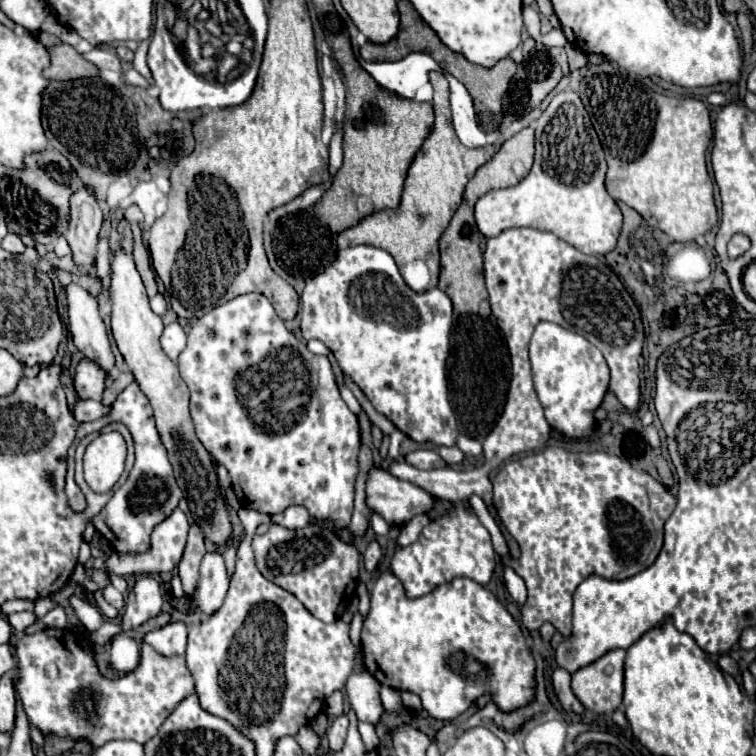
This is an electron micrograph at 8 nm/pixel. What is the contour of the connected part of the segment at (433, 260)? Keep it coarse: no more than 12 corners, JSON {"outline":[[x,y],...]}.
{"outline":[[431,72],[435,126],[409,166],[401,204],[339,232],[399,266],[427,262],[465,184],[495,146],[463,146],[447,78]]}

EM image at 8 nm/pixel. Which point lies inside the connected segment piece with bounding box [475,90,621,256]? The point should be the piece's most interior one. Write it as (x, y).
(564, 194)

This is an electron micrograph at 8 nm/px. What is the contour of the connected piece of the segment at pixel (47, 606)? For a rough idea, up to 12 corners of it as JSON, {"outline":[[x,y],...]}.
{"outline":[[49,598],[37,600],[33,614],[41,620],[57,604]]}

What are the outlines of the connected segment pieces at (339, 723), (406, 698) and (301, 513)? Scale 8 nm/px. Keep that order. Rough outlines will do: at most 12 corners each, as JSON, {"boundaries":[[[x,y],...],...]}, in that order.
{"boundaries":[[[337,716],[327,728],[329,746],[339,752],[345,742],[349,720]],[[401,692],[403,704],[411,712],[423,710],[421,700],[413,692]],[[289,506],[271,516],[285,528],[303,528],[311,516],[305,506]]]}

